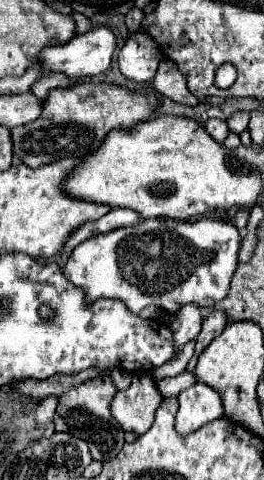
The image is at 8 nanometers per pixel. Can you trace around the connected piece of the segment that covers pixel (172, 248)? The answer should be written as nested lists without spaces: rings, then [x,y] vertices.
[[[200,217],[196,221],[172,221],[172,219],[144,219],[144,221],[138,221],[136,225],[132,227],[122,227],[122,229],[114,229],[110,233],[104,233],[104,235],[94,235],[90,239],[86,239],[84,243],[80,243],[66,267],[64,267],[64,275],[76,285],[76,287],[82,287],[82,291],[86,293],[86,301],[98,301],[102,297],[106,299],[118,299],[122,301],[132,313],[140,313],[140,309],[144,309],[146,305],[154,305],[162,311],[168,311],[168,313],[176,313],[182,305],[188,305],[188,303],[194,303],[194,305],[200,305],[200,307],[212,307],[216,301],[222,301],[228,293],[228,287],[230,287],[230,279],[236,271],[236,257],[238,257],[238,249],[240,249],[240,233],[238,229],[234,227],[232,221],[218,221],[216,217]]]

